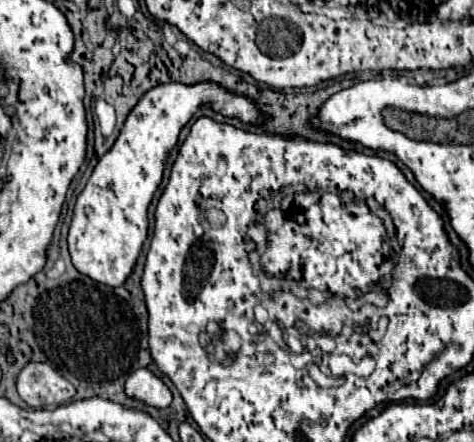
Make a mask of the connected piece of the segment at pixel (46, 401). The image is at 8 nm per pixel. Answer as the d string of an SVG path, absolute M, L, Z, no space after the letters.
M30 361L18 375L18 393L34 409L60 405L74 397L76 389L52 365Z

